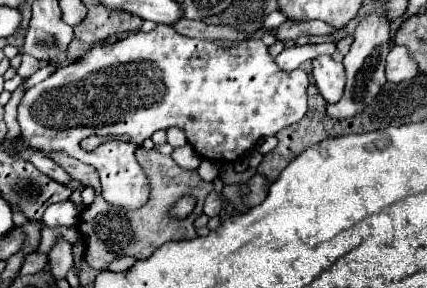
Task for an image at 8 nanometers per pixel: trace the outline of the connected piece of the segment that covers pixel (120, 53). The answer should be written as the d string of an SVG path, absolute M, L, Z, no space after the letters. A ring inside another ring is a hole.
M156 26L152 32L130 32L128 38L124 40L118 40L116 44L98 44L94 46L94 50L86 52L84 58L76 60L76 62L70 62L62 68L58 68L52 76L48 76L44 82L32 86L26 90L22 102L18 104L18 124L20 124L20 130L22 130L22 144L26 148L32 148L32 150L40 150L40 152L62 152L62 154L68 154L77 160L84 162L84 164L92 164L98 174L100 174L100 182L102 182L102 194L104 194L104 200L112 206L120 206L120 208L126 208L126 210L138 210L142 208L146 202L148 202L148 196L150 196L150 182L142 170L142 166L136 162L136 156L134 152L142 146L142 142L146 138L150 138L156 130L160 130L160 118L164 118L164 130L170 128L170 126L178 126L186 132L192 148L196 148L196 152L202 156L202 158L208 158L208 160L216 160L216 162L234 162L238 158L242 158L248 150L252 150L262 138L268 138L268 136L276 136L282 128L290 126L290 124L296 124L304 118L308 106L306 106L306 88L310 84L310 78L308 74L298 68L298 70L292 70L292 72L284 72L276 66L274 58L270 56L268 52L268 46L262 42L262 40L246 40L234 48L222 48L222 46L216 46L214 42L204 42L204 40L194 40L194 38L186 38L182 34L178 34L172 26ZM92 134L100 134L100 136L124 136L128 134L132 142L118 142L118 140L110 140L110 142L104 142L102 146L98 146L96 150L88 152L84 150L80 143L84 138L92 136Z

